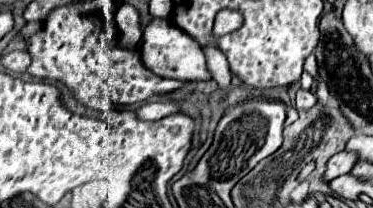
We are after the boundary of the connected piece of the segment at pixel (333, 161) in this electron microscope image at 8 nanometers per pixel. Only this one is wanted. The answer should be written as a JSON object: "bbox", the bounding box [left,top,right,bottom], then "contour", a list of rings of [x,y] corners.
{"bbox":[324,152,356,182],"contour":[[[340,152],[340,154],[332,156],[332,158],[328,160],[326,172],[324,172],[324,176],[330,176],[330,178],[324,178],[324,182],[330,182],[330,180],[334,180],[334,178],[338,178],[338,176],[342,176],[342,174],[348,174],[348,172],[352,170],[354,162],[356,162],[354,154]]]}

